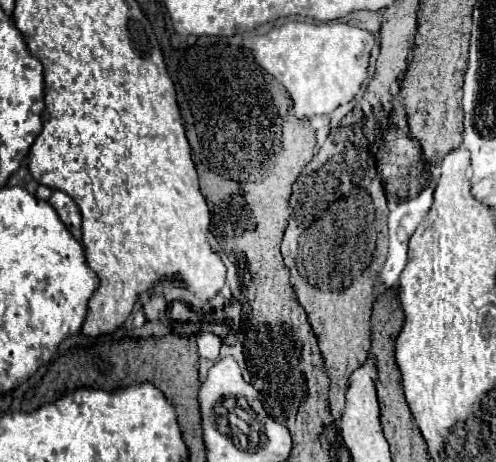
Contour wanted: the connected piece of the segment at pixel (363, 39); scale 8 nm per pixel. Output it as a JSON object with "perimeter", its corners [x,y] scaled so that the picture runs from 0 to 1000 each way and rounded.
{"perimeter":[[[583,45],[567,58],[550,58],[534,76],[506,76],[490,84],[490,97],[506,106],[514,132],[575,184],[603,258],[631,249],[655,249],[683,227],[704,223],[728,180],[740,171],[740,145],[748,106],[760,97],[760,80],[728,58],[663,45],[663,50],[615,50]]]}

